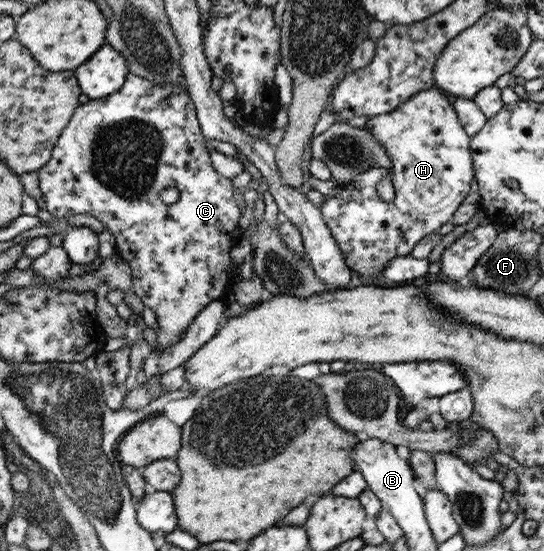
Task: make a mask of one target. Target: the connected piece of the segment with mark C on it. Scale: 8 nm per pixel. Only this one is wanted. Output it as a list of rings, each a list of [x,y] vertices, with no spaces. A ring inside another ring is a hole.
[[[129,72],[120,92],[115,93],[109,98],[89,100],[88,103],[81,104],[73,112],[72,120],[69,121],[69,124],[64,128],[64,132],[61,133],[59,140],[55,143],[52,151],[52,159],[43,168],[39,169],[38,172],[41,197],[45,202],[46,210],[49,211],[51,216],[61,218],[78,213],[90,213],[93,217],[105,223],[105,229],[111,231],[115,236],[114,253],[119,254],[131,268],[132,290],[135,291],[135,294],[139,296],[139,299],[141,299],[145,306],[150,307],[156,313],[159,330],[156,331],[157,342],[153,346],[152,351],[157,351],[159,346],[167,347],[167,345],[175,345],[175,343],[184,337],[187,329],[189,329],[189,325],[193,323],[193,319],[197,317],[200,311],[203,311],[211,301],[222,299],[232,291],[232,284],[236,280],[237,273],[233,260],[231,260],[231,249],[233,249],[236,241],[243,236],[239,227],[242,210],[239,209],[236,200],[233,198],[234,187],[231,180],[215,171],[213,167],[209,151],[205,145],[204,136],[198,123],[196,107],[184,87],[157,84]],[[165,187],[175,187],[181,193],[181,199],[179,199],[178,203],[174,205],[161,203],[159,191]]]

